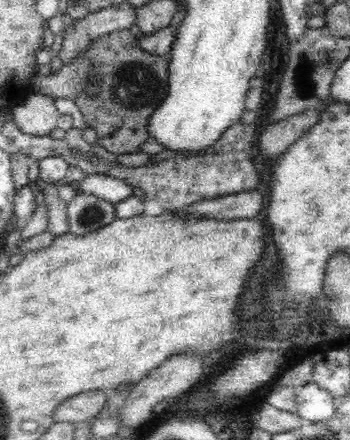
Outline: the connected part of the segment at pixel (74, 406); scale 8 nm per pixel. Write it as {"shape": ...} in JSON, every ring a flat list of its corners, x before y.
{"shape":[[92,390,71,397,60,405,60,409,56,409,53,423,80,423,95,418,110,393,106,390]]}

